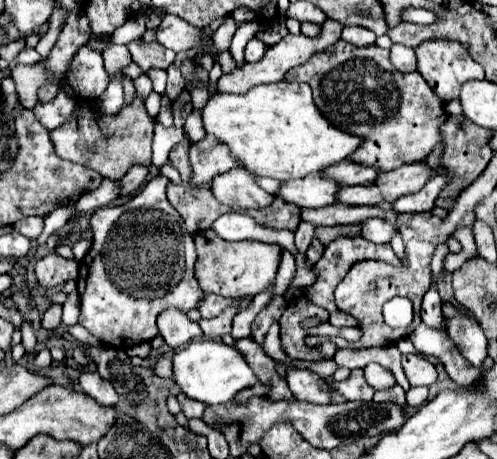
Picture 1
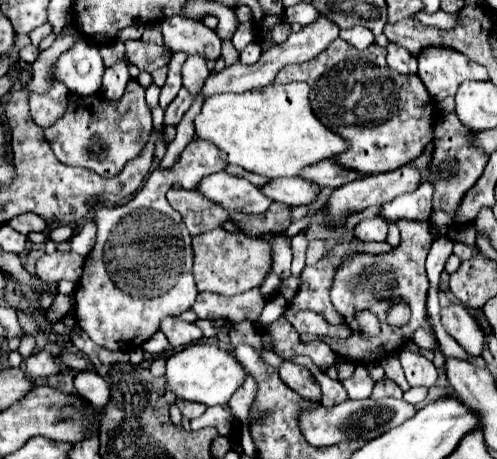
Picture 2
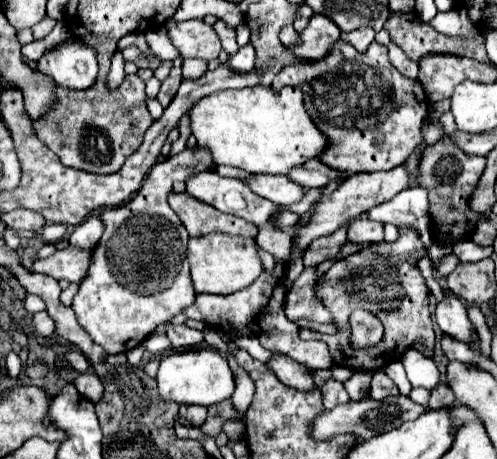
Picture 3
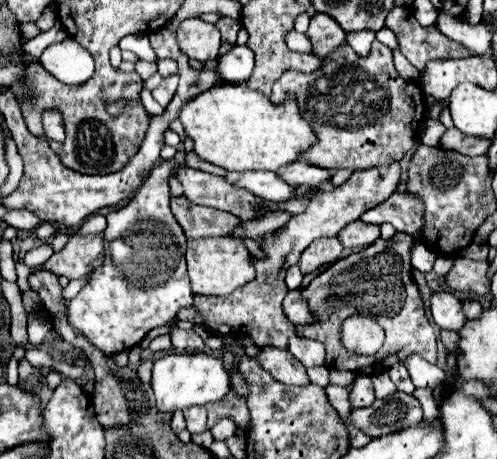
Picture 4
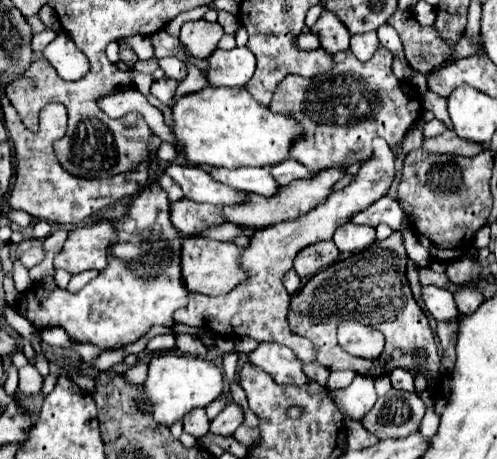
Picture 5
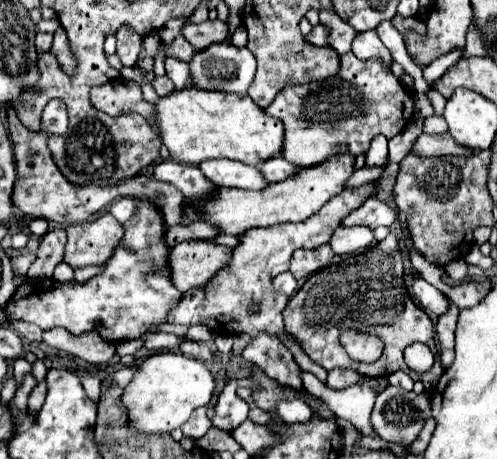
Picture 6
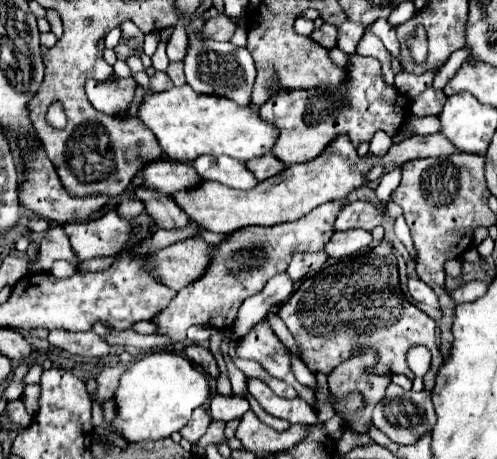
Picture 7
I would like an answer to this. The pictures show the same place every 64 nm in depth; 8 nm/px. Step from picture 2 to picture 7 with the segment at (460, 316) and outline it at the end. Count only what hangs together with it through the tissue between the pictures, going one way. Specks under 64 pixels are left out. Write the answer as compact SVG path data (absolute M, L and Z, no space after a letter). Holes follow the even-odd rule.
M410 278L410 280L408 280L408 294L410 294L416 302L420 302L420 304L430 304L430 306L438 308L438 298L436 298L434 290L432 290L430 286L426 286L426 284L424 284L422 280L418 280L418 278Z

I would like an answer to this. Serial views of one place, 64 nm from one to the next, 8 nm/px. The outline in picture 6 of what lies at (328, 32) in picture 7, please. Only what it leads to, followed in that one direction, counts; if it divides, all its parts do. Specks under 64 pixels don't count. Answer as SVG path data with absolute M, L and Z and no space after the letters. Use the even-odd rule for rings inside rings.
M322 24L314 26L312 32L306 36L306 40L316 46L328 46L328 28L324 28Z

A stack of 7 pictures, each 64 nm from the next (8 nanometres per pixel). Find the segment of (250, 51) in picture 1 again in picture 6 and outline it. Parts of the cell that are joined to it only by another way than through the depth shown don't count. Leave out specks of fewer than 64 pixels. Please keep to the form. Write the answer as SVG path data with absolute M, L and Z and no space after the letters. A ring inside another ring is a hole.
M226 42L210 44L208 48L194 52L190 60L190 80L192 80L192 86L196 86L198 90L218 90L218 92L244 96L254 80L254 72L256 72L256 60L252 52L250 50L246 52Z

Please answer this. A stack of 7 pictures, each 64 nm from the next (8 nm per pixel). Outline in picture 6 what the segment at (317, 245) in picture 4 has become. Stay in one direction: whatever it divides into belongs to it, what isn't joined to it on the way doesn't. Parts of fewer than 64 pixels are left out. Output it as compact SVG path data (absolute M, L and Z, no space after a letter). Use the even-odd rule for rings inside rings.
M324 244L322 248L316 248L316 250L296 250L292 256L292 262L290 262L290 272L294 274L296 280L310 278L320 268L328 266L332 258L334 258L334 252L330 250L328 244Z

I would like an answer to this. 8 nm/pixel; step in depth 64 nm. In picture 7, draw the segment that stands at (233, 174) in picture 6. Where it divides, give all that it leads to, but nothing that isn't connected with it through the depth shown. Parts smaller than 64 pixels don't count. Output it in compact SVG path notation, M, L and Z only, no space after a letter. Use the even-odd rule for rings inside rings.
M200 156L192 160L192 166L202 180L216 180L230 188L248 190L258 184L258 180L242 162L228 156Z

